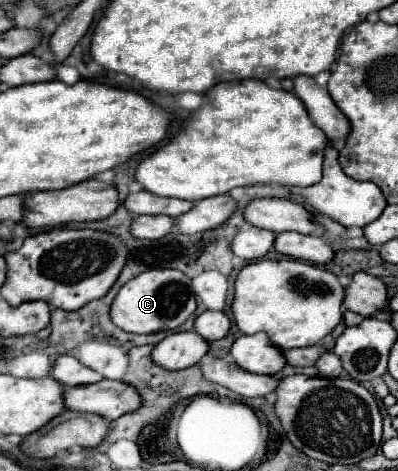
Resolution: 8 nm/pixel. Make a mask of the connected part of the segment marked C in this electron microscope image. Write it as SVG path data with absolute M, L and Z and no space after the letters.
M152 268L150 272L138 274L134 280L126 282L118 292L110 316L118 328L134 334L152 334L160 330L176 330L182 326L196 310L196 298L192 292L190 278L180 270Z

